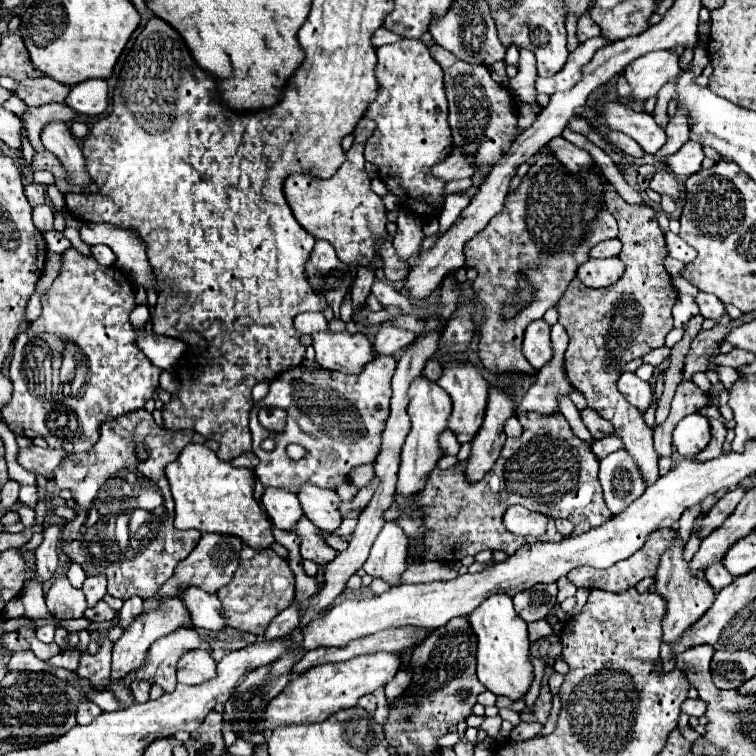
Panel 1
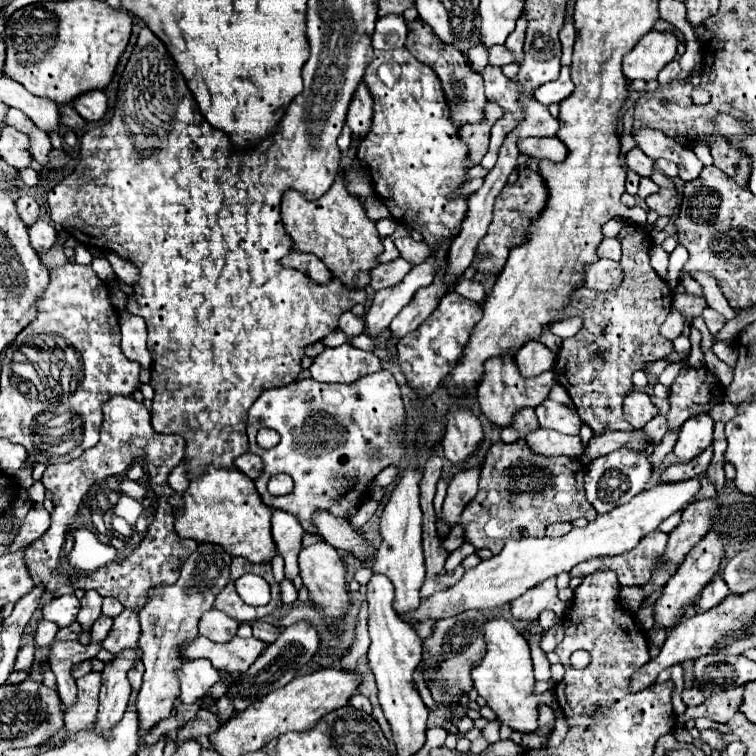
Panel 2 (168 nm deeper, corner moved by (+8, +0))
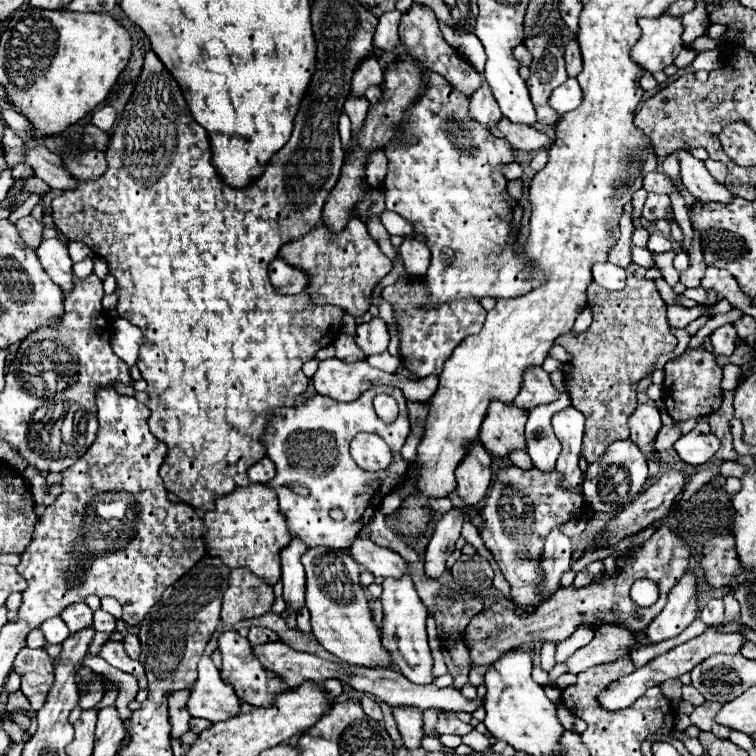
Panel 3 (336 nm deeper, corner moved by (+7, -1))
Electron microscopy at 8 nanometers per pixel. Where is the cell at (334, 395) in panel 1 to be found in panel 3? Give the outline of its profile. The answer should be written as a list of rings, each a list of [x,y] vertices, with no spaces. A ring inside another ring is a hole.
[[[372,385],[352,403],[334,401],[332,397],[316,393],[302,405],[278,407],[268,417],[266,431],[260,441],[266,447],[268,459],[272,459],[276,465],[276,477],[268,483],[268,487],[272,487],[278,495],[280,511],[286,517],[290,533],[304,539],[308,547],[324,545],[332,549],[348,549],[350,541],[356,539],[360,529],[370,523],[382,499],[402,483],[402,477],[408,471],[408,463],[402,461],[400,449],[406,443],[408,433],[410,425],[406,413],[406,397],[398,387]],[[378,393],[392,395],[400,405],[398,419],[392,425],[380,421],[372,407],[372,399]],[[360,431],[376,433],[390,445],[394,459],[386,471],[368,473],[354,463],[348,447],[352,437]],[[294,483],[304,485],[308,489],[308,495],[298,495],[294,489],[290,489]],[[334,507],[344,511],[342,521],[332,521],[330,511]]]

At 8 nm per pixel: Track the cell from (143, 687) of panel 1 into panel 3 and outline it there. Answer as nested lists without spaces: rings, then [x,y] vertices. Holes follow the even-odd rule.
[[[108,641],[108,643],[104,643],[104,647],[102,647],[102,651],[100,651],[100,657],[106,659],[112,667],[116,667],[116,669],[120,669],[120,671],[124,671],[124,673],[130,673],[130,675],[134,675],[134,677],[144,677],[144,667],[142,667],[142,663],[140,663],[140,661],[132,661],[132,659],[124,653],[124,649],[122,649],[122,645],[120,645],[118,641]]]

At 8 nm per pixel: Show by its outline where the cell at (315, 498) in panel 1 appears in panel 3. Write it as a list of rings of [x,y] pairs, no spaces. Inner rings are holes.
[[[356,537],[350,545],[350,555],[378,577],[400,577],[404,573],[404,559],[392,549],[378,547],[370,539]]]

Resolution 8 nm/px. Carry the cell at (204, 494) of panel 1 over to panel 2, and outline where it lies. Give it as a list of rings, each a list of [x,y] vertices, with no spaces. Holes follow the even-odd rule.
[[[209,466],[207,474],[191,480],[183,494],[183,510],[175,512],[175,530],[181,538],[219,544],[233,558],[241,556],[253,564],[271,562],[277,554],[271,536],[271,508],[259,500],[255,482],[237,468]]]

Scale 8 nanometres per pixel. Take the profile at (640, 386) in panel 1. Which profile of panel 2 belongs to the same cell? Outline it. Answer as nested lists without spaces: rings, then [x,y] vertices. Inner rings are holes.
[[[631,392],[623,402],[623,414],[635,430],[641,430],[651,418],[659,414],[659,408],[645,392]]]

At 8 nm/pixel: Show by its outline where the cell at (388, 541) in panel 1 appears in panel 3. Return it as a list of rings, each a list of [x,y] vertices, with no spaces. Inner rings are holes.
[[[402,705],[402,707],[392,707],[392,713],[394,713],[394,719],[396,719],[398,731],[402,735],[404,747],[408,751],[418,749],[422,739],[424,739],[424,729],[422,729],[422,715],[424,715],[424,711],[418,709],[418,707]]]

